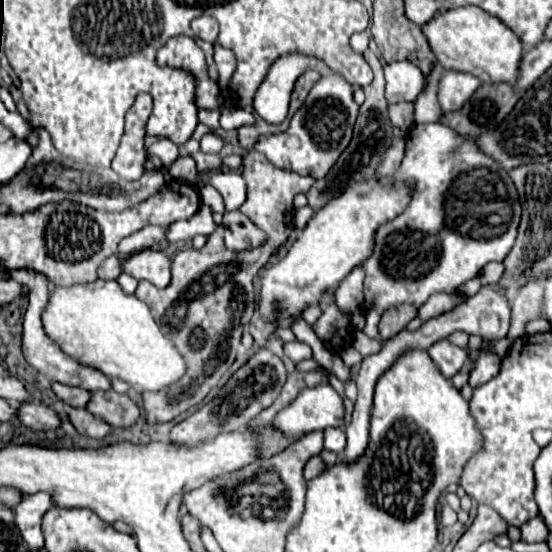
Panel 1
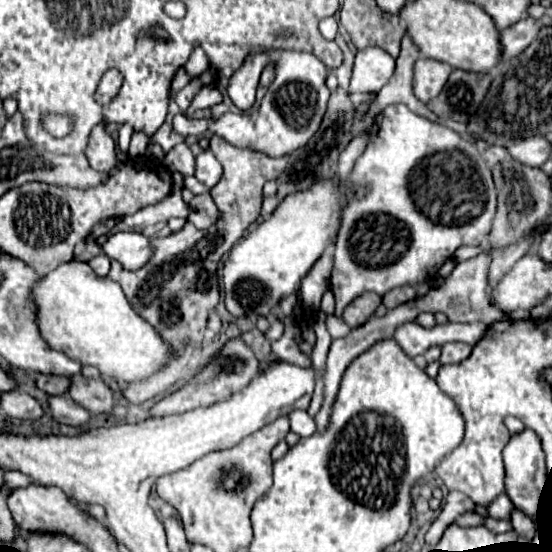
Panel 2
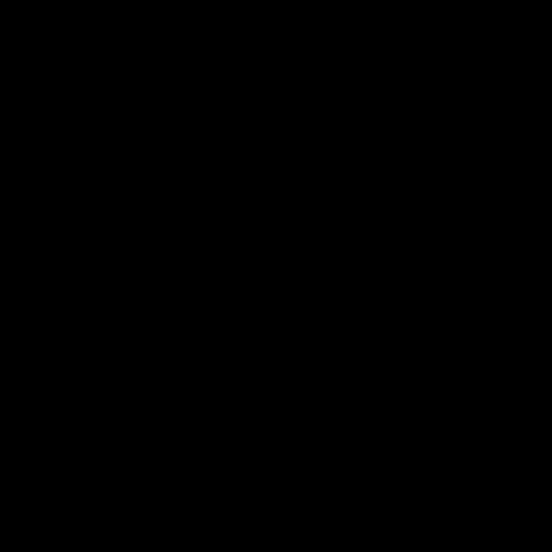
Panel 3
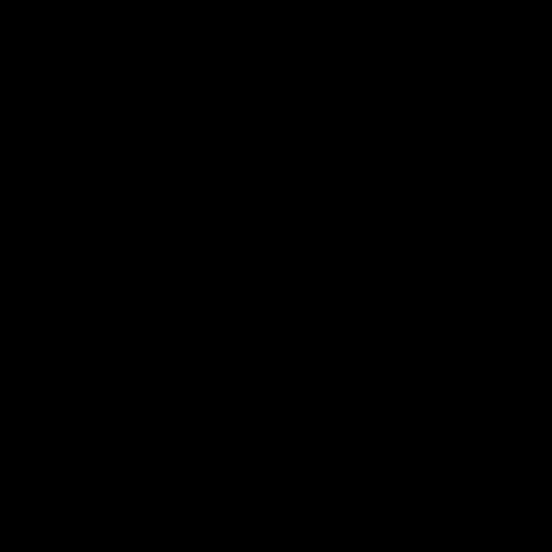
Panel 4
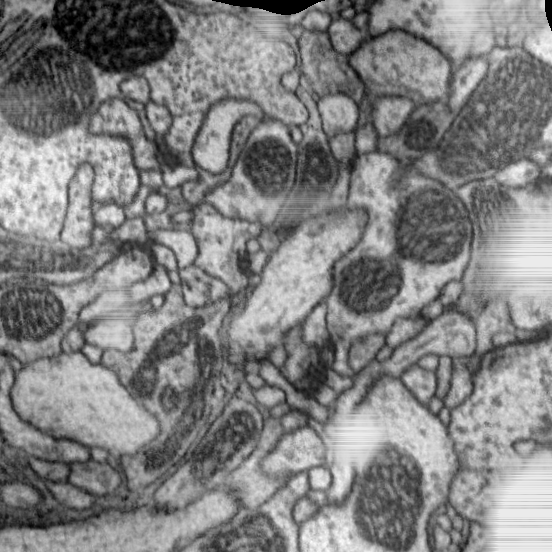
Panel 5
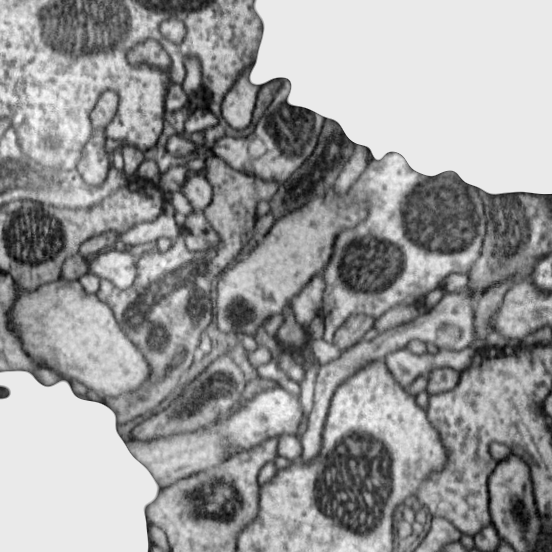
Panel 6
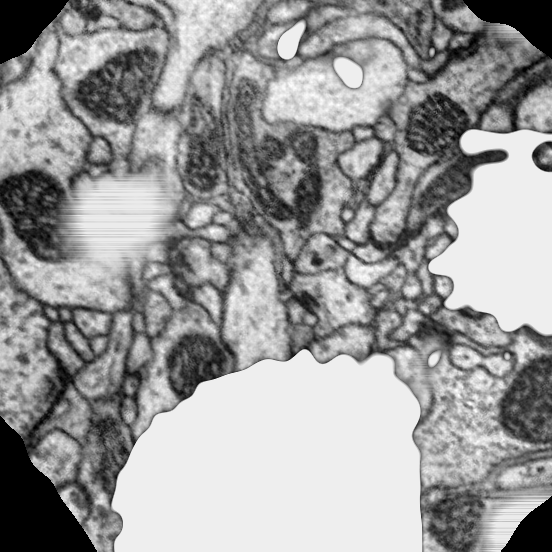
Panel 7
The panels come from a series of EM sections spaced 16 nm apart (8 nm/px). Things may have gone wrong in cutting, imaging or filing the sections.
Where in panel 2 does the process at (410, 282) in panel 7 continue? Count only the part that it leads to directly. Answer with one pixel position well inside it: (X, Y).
(291, 111)

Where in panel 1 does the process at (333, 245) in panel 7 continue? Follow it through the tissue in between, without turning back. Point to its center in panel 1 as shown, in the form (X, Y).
(240, 233)

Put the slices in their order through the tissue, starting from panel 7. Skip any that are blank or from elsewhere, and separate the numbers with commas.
7, 5, 1, 6, 2

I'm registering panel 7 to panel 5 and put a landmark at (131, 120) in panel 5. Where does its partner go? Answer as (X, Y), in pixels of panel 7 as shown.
(483, 337)

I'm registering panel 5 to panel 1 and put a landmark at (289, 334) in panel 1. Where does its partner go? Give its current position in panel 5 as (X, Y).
(260, 380)

